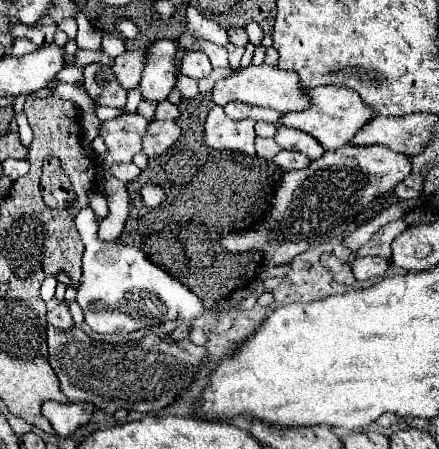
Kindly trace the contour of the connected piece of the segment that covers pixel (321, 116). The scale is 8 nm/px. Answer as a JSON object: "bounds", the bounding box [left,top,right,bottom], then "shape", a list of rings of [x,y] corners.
{"bounds":[280,85,374,151],"shape":[[[322,85],[316,89],[308,89],[308,97],[310,97],[312,105],[308,109],[304,109],[302,113],[284,113],[280,119],[280,125],[310,133],[312,137],[316,137],[316,141],[320,141],[320,145],[326,151],[340,149],[342,145],[346,145],[356,135],[356,131],[374,117],[372,109],[368,109],[362,103],[360,95],[352,89],[346,89],[346,87]]]}

